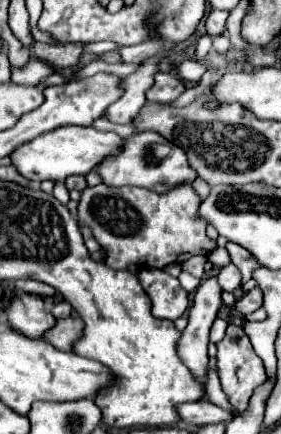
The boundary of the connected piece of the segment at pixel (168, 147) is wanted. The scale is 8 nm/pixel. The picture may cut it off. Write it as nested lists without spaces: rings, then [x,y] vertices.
[[[147,130],[135,132],[133,136],[129,136],[123,142],[121,150],[113,154],[113,158],[105,158],[105,162],[101,162],[101,166],[97,166],[95,172],[101,176],[103,184],[141,186],[155,192],[167,192],[177,184],[183,184],[183,182],[191,184],[197,178],[197,172],[187,164],[187,156],[179,146],[161,138],[161,134],[147,132]]]

